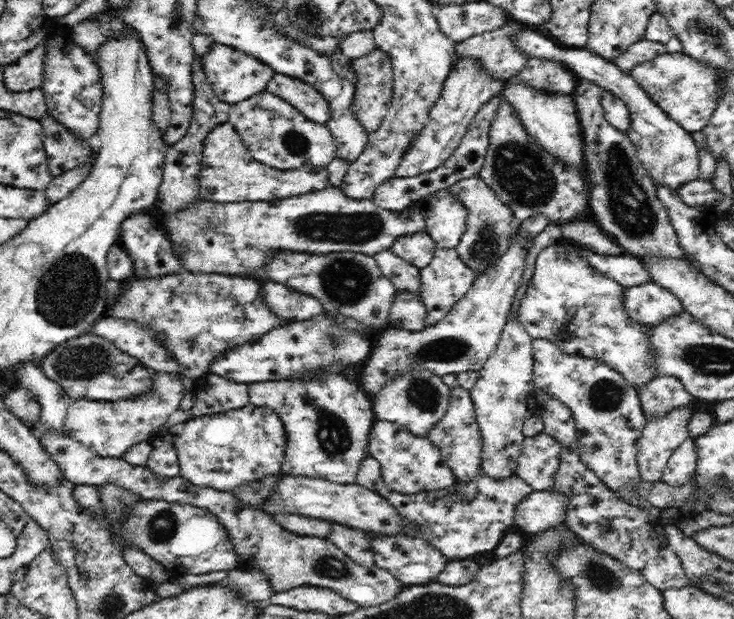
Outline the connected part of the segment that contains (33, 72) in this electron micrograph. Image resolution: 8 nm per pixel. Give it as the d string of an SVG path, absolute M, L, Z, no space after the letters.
M43 44L19 58L15 64L3 68L4 85L8 92L22 92L41 88Z

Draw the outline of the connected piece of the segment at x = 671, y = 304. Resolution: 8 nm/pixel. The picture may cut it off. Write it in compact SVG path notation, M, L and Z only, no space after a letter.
M652 280L628 288L624 302L634 319L651 328L664 324L668 322L668 318L680 316L685 311L682 301L674 293Z

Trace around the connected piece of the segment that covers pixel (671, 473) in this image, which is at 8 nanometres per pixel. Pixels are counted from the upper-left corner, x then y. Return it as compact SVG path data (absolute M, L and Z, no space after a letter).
M692 438L681 441L669 456L662 480L666 483L683 483L692 478L698 466L698 449Z

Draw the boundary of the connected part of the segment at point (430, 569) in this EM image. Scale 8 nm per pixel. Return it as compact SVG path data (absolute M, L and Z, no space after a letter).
M382 536L382 538L371 539L371 549L374 566L379 565L387 569L393 576L410 585L424 585L437 581L440 572L450 562L448 556L438 552L424 540L424 538L410 538L410 536Z

